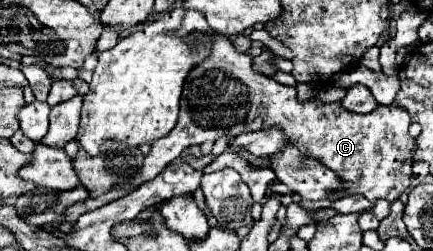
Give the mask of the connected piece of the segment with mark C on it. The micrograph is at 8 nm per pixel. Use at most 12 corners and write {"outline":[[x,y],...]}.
{"outline":[[225,36],[183,86],[139,176],[67,208],[75,224],[189,146],[281,128],[373,204],[409,188],[409,114],[299,102]]}

